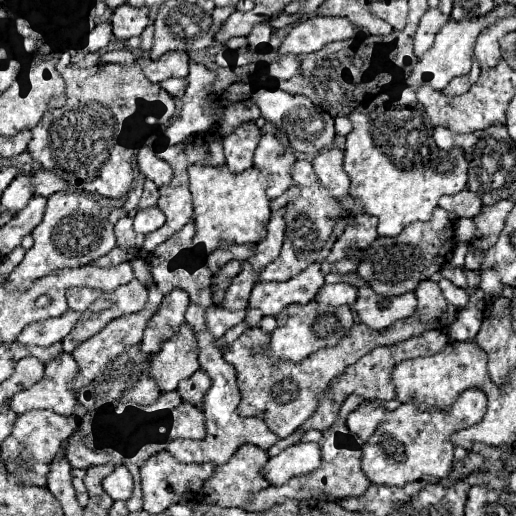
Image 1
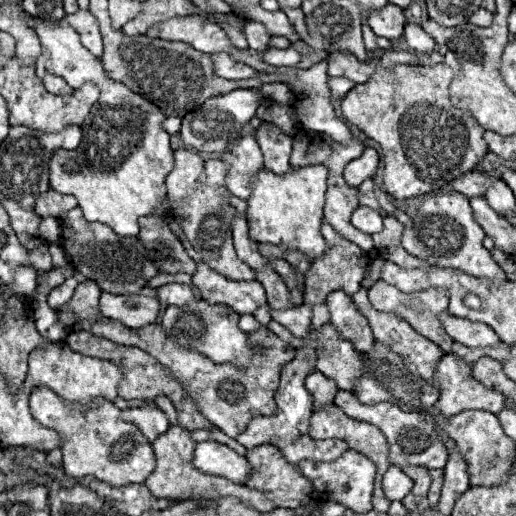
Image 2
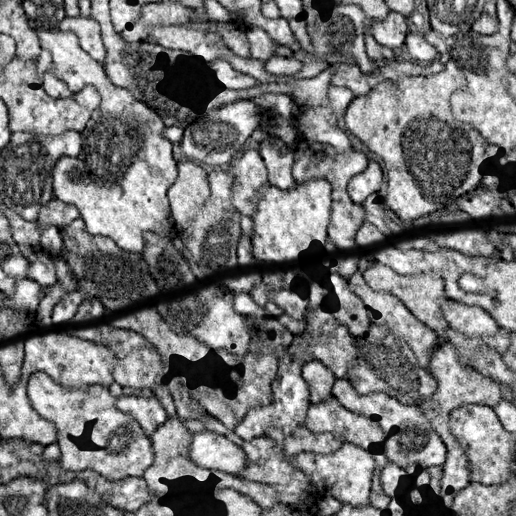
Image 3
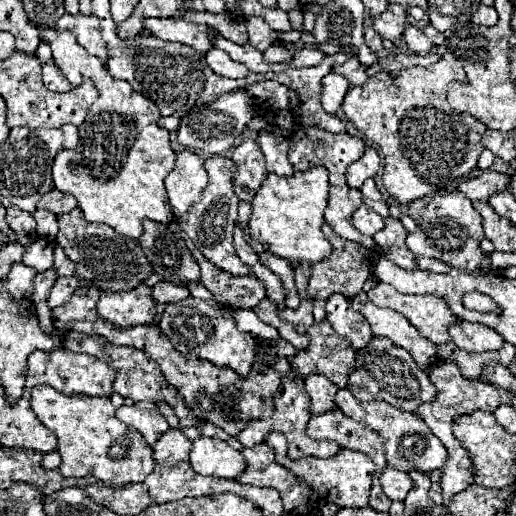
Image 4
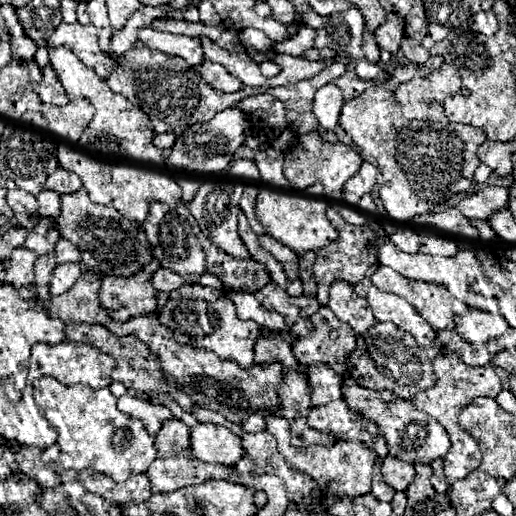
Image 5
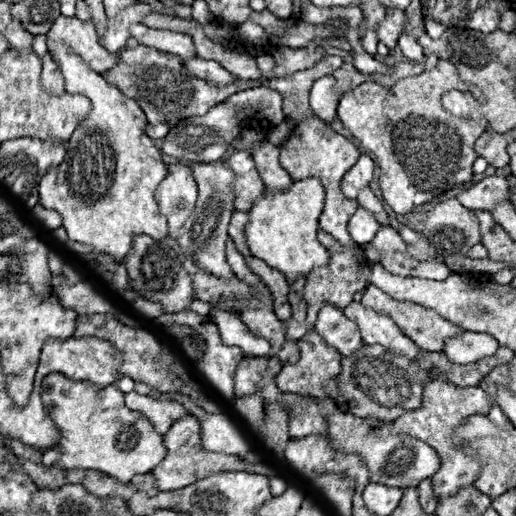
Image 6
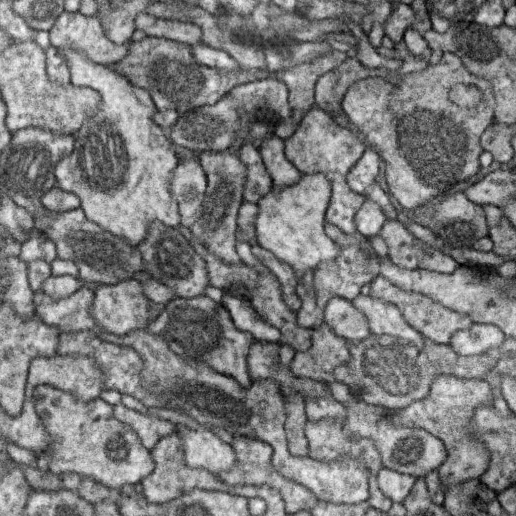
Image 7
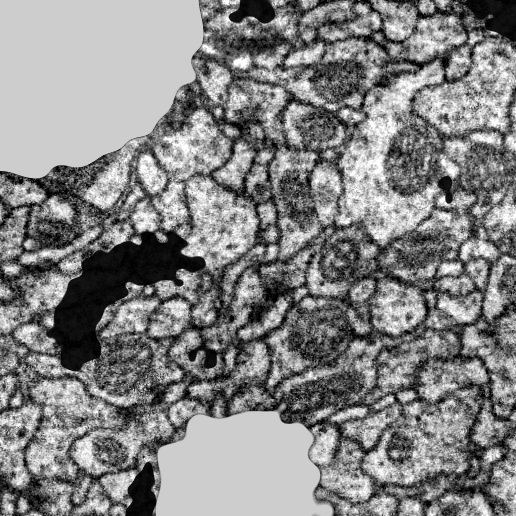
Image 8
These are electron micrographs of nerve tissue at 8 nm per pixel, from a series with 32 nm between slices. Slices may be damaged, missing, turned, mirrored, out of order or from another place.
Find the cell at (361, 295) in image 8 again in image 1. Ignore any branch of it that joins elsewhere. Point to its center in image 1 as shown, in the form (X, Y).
(335, 295)

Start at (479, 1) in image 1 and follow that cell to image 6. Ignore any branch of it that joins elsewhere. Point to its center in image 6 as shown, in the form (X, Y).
(39, 13)

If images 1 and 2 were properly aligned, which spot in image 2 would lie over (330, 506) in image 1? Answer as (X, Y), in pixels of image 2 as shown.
(185, 506)

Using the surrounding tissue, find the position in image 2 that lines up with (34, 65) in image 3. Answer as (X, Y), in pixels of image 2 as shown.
(33, 62)

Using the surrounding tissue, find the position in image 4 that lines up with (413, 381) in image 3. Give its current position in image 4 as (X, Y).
(415, 390)

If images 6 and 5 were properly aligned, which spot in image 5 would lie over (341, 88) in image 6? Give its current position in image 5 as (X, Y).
(343, 95)

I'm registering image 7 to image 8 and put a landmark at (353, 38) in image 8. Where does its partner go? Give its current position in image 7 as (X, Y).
(162, 38)

